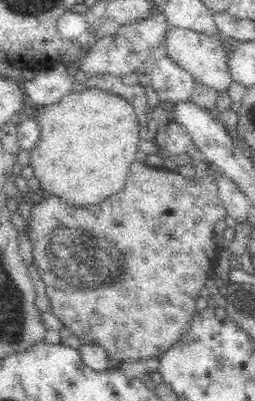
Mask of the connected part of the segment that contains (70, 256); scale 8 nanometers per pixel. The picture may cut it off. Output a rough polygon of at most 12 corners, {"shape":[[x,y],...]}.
{"shape":[[135,160],[23,230],[50,313],[110,363],[181,339],[228,219]]}

